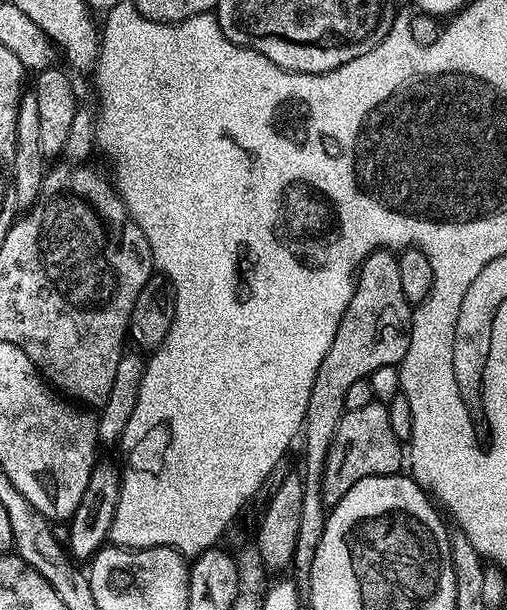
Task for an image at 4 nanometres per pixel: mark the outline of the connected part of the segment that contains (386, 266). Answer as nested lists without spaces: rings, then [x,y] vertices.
[[[390,249],[371,252],[362,260],[362,266],[356,272],[354,292],[348,301],[348,309],[344,309],[336,337],[332,337],[332,345],[328,353],[324,353],[320,369],[316,369],[316,381],[312,381],[312,394],[308,397],[306,422],[302,424],[300,432],[301,438],[306,438],[306,456],[303,457],[300,468],[304,501],[292,567],[302,577],[309,576],[312,557],[316,557],[316,545],[320,545],[320,537],[324,533],[328,514],[328,505],[322,492],[324,469],[332,441],[336,437],[336,429],[347,412],[344,396],[355,381],[369,379],[372,373],[376,373],[376,369],[398,367],[401,364],[410,344],[411,314],[412,305],[404,297],[404,288],[400,286],[397,254]]]

